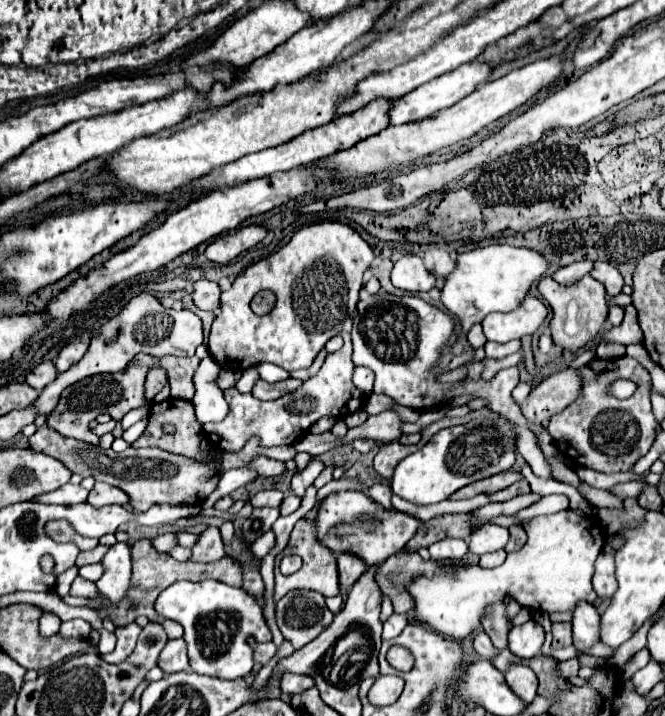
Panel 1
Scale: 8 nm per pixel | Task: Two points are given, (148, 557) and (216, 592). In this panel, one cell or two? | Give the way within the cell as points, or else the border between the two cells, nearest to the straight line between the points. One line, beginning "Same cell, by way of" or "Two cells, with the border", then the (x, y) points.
Two cells, with the border (183, 637), (181, 624), (161, 617), (154, 608), (158, 596), (168, 586), (179, 581), (199, 582), (214, 579), (228, 586), (242, 587)

